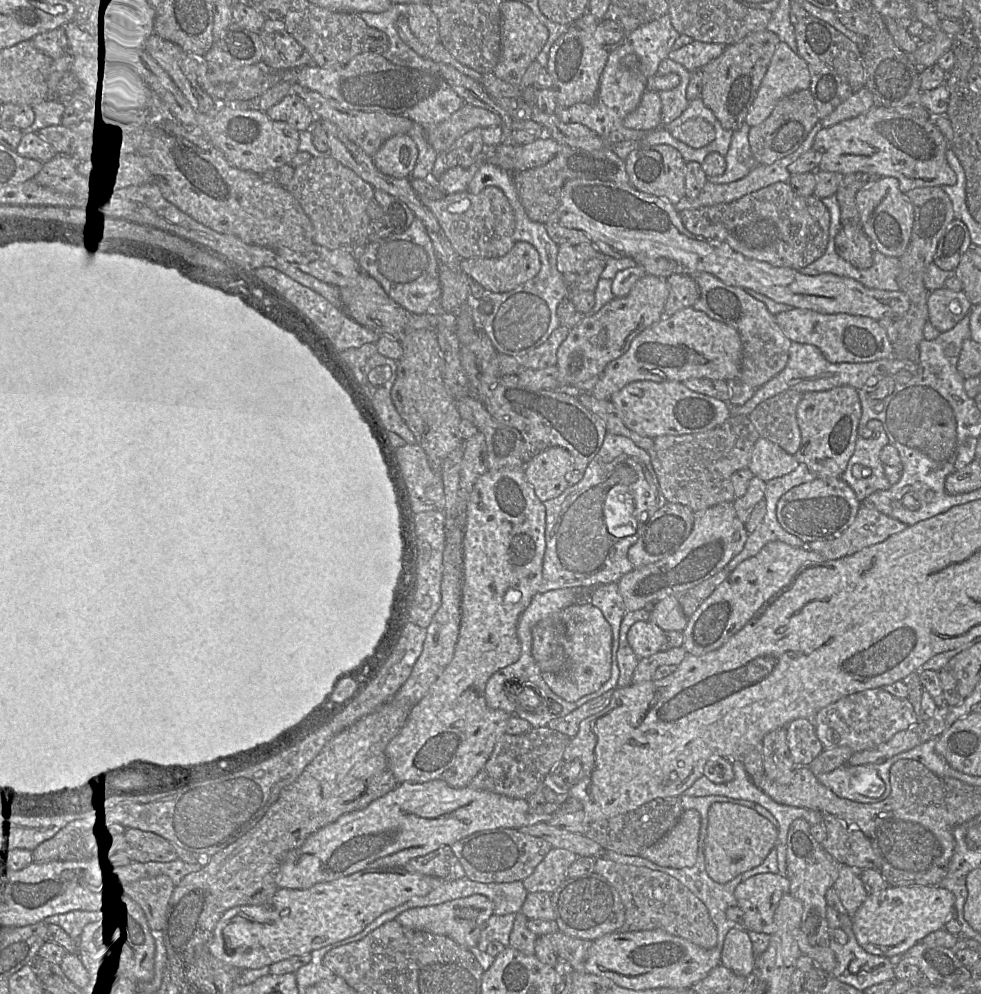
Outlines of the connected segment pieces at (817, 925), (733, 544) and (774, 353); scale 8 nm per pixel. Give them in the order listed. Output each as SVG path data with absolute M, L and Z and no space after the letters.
M804 819L794 820L789 828L786 849L787 877L790 880L789 893L803 906L800 929L812 946L829 946L830 927L826 918L827 890L834 886L840 869L840 863L830 855L810 833L811 825Z
M723 502L694 512L691 533L671 555L625 574L619 581L619 591L626 611L644 609L649 602L676 596L723 569L744 547L748 532L735 512L733 502Z
M707 272L690 276L698 284L700 291L699 299L692 308L733 327L739 333L742 343L740 369L738 374L726 383L730 389L729 405L743 405L761 386L785 368L792 341L784 335L775 316L769 312L766 305L750 296L742 288L727 285Z

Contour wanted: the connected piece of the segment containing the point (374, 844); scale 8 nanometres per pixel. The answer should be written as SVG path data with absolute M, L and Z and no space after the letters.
M442 780L401 783L362 810L340 816L314 832L281 862L278 890L306 890L363 869L403 867L409 860L442 846L451 846L476 832L498 828L519 829L539 822L555 824L555 816L583 810L582 803L569 797L552 814L534 814L525 799L509 798L469 786L454 788Z

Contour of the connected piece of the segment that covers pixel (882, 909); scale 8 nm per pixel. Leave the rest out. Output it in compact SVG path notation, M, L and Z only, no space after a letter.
M890 885L879 893L868 895L852 916L852 929L858 944L866 952L896 960L928 934L944 929L946 922L953 915L955 915L955 896L948 889L941 886Z

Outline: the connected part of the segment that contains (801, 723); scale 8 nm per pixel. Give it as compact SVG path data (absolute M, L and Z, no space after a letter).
M797 718L786 726L787 745L796 766L808 766L824 750L813 719Z

